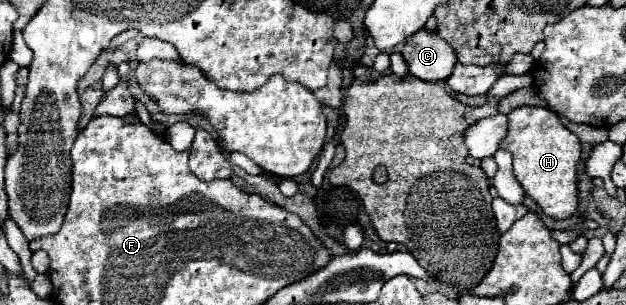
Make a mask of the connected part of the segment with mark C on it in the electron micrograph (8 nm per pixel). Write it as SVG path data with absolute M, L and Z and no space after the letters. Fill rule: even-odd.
M425 28L405 42L401 54L407 62L409 74L425 82L445 80L451 76L457 62L453 48L437 34L425 32Z

